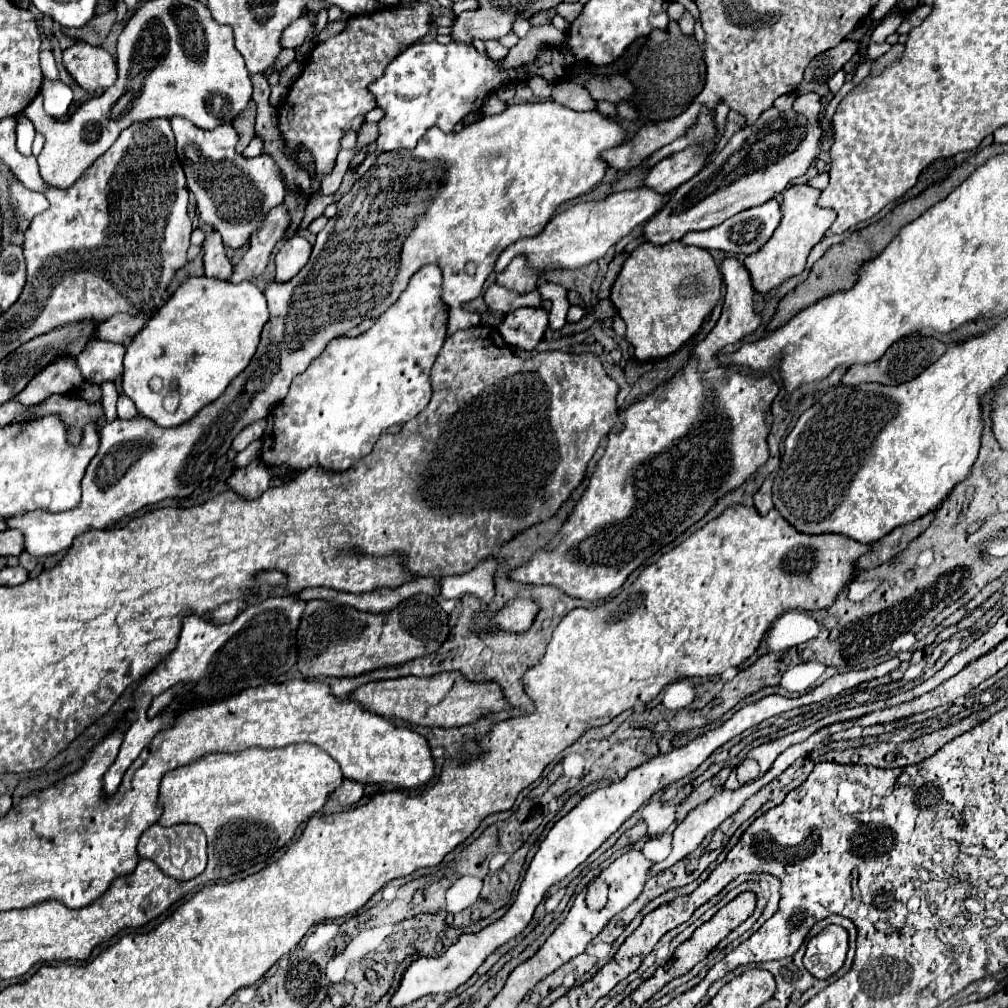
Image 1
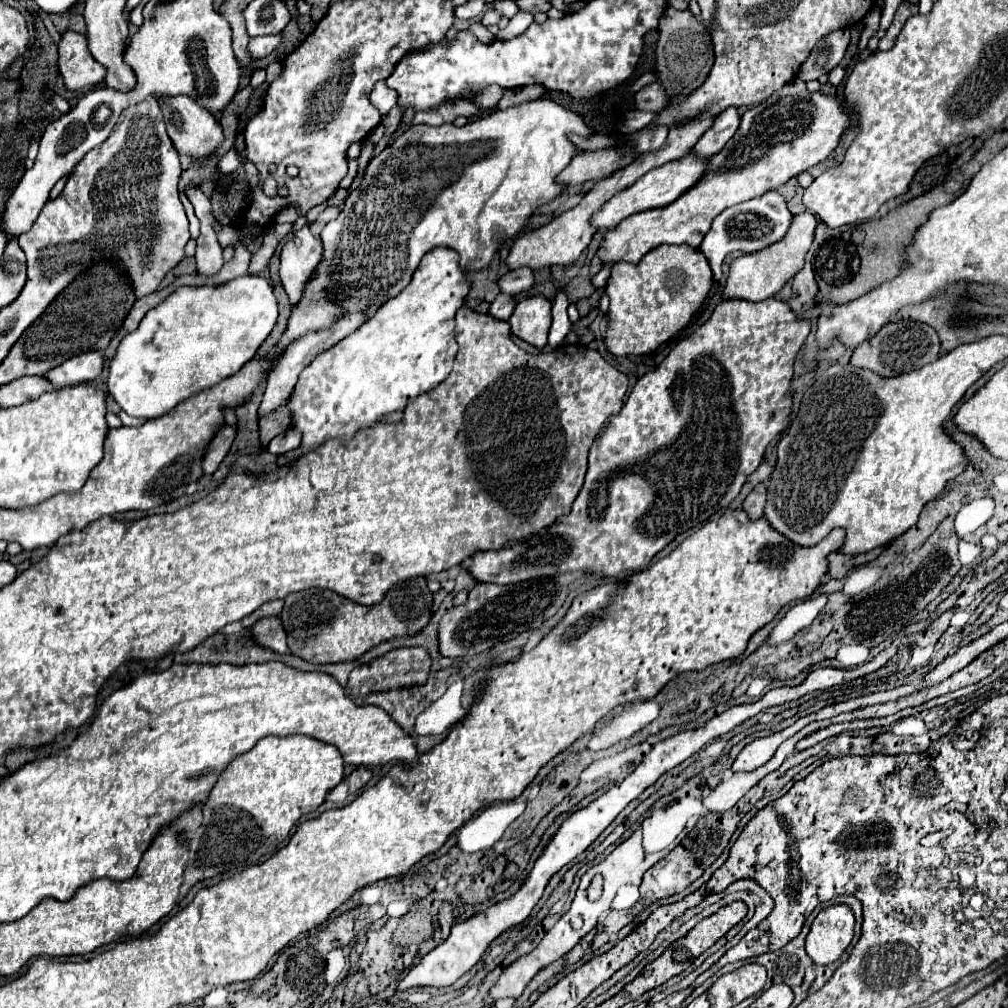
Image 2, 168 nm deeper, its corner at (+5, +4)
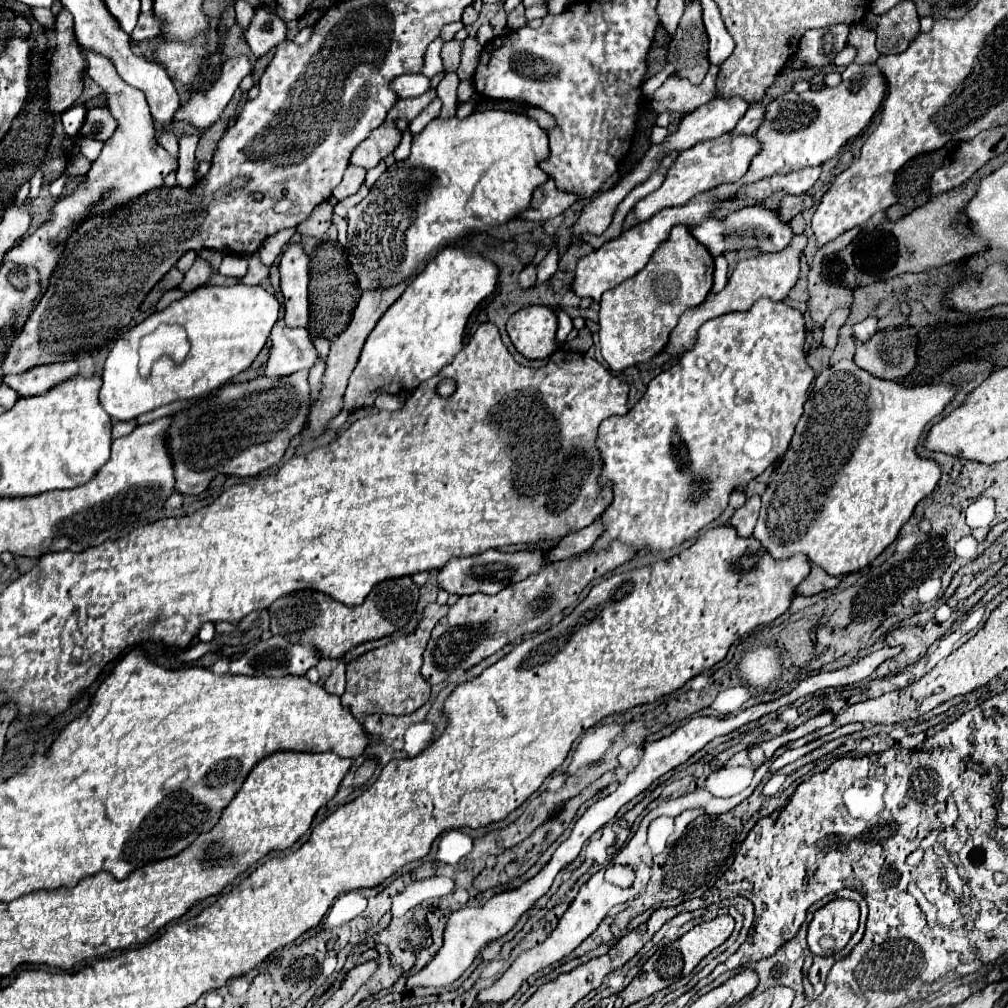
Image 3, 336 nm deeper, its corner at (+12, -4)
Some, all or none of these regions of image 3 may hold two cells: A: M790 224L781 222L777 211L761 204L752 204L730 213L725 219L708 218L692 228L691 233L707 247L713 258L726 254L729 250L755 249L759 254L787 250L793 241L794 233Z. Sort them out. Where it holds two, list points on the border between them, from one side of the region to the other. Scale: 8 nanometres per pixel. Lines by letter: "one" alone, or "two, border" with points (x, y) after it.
A: one

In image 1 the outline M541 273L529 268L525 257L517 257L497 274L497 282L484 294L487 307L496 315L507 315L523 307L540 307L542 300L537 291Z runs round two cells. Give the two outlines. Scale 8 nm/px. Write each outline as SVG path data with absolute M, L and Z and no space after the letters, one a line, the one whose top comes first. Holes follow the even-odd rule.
M517 257L508 264L508 267L497 274L497 283L506 289L517 291L519 294L537 289L538 279L541 273L529 268L529 262L525 257Z
M495 282L485 292L483 297L485 304L496 315L507 315L507 313L523 307L540 307L542 303L541 295L537 289L519 294L517 291L506 289Z

